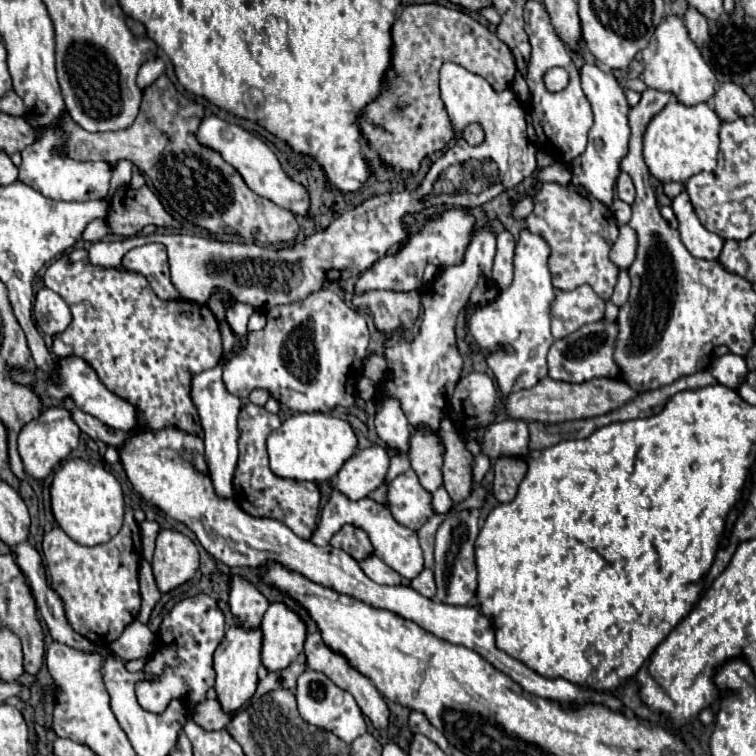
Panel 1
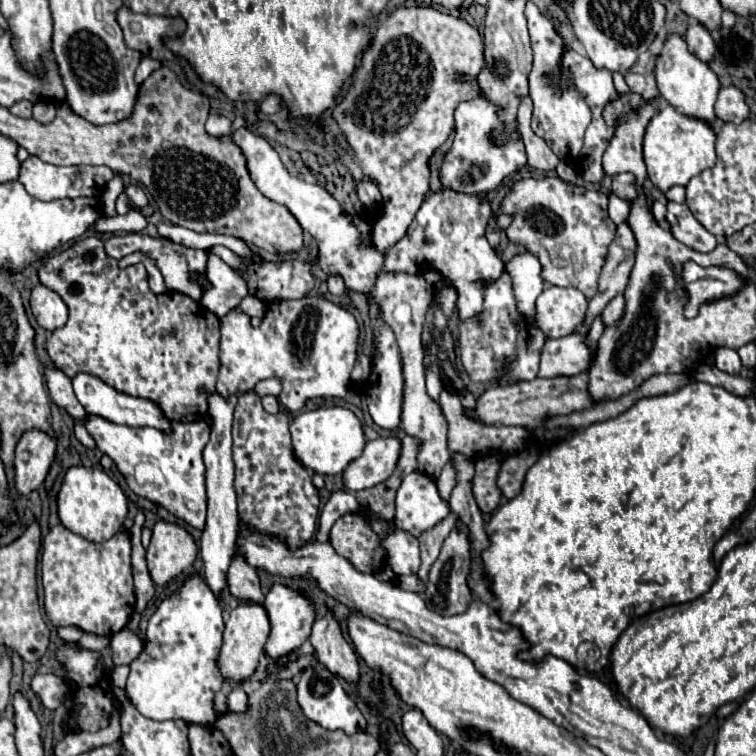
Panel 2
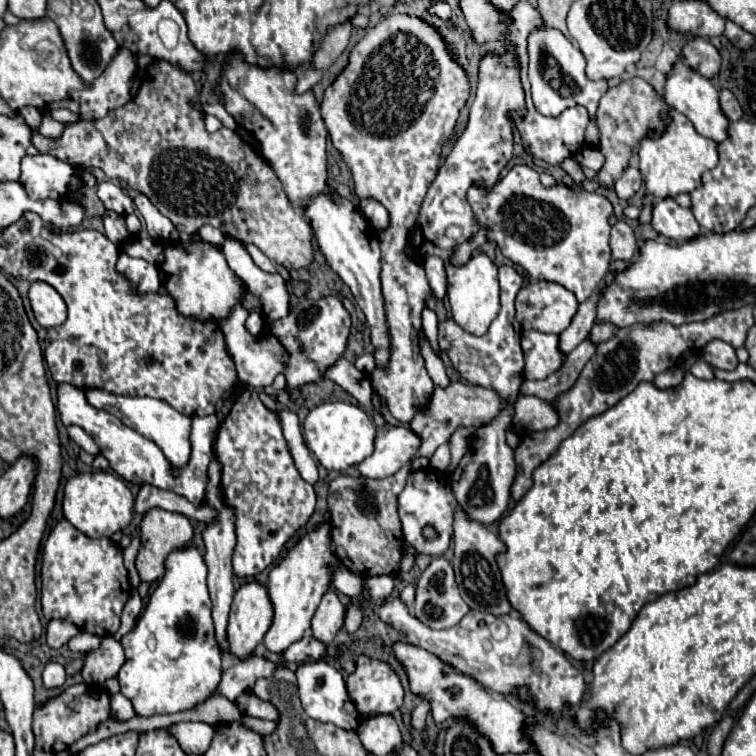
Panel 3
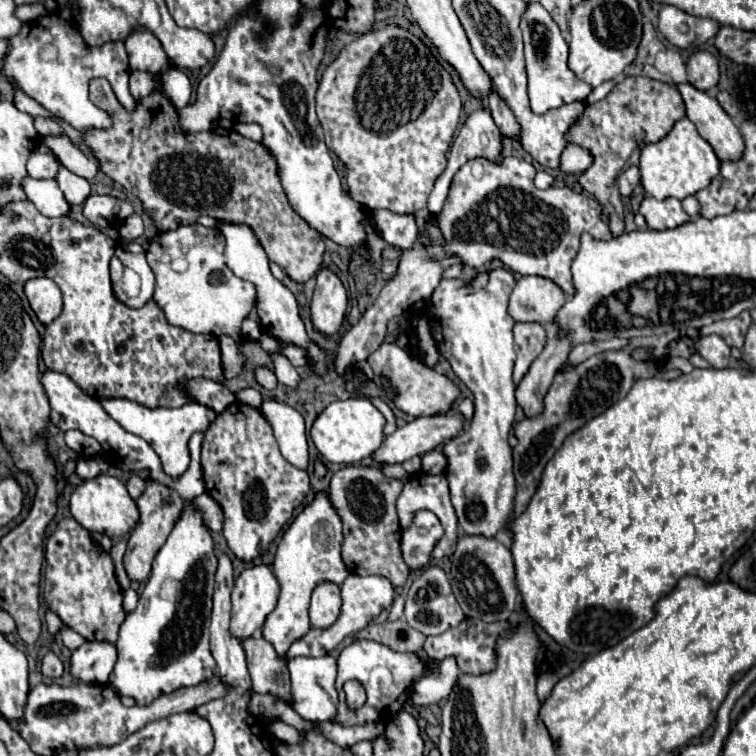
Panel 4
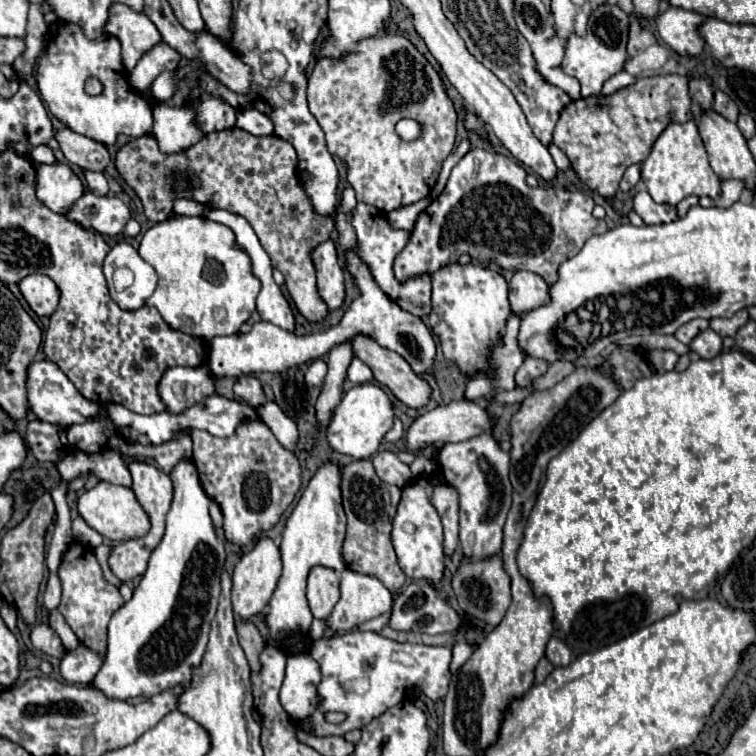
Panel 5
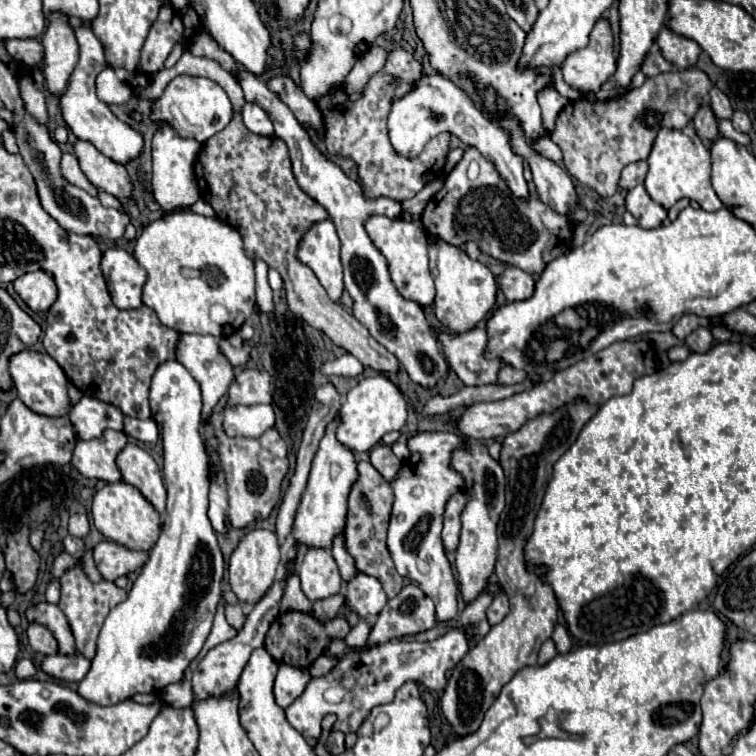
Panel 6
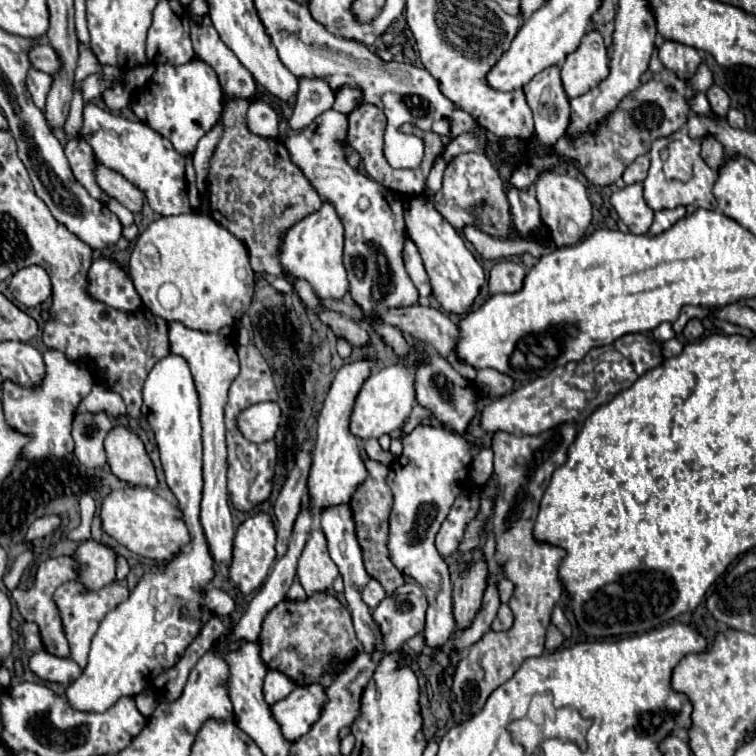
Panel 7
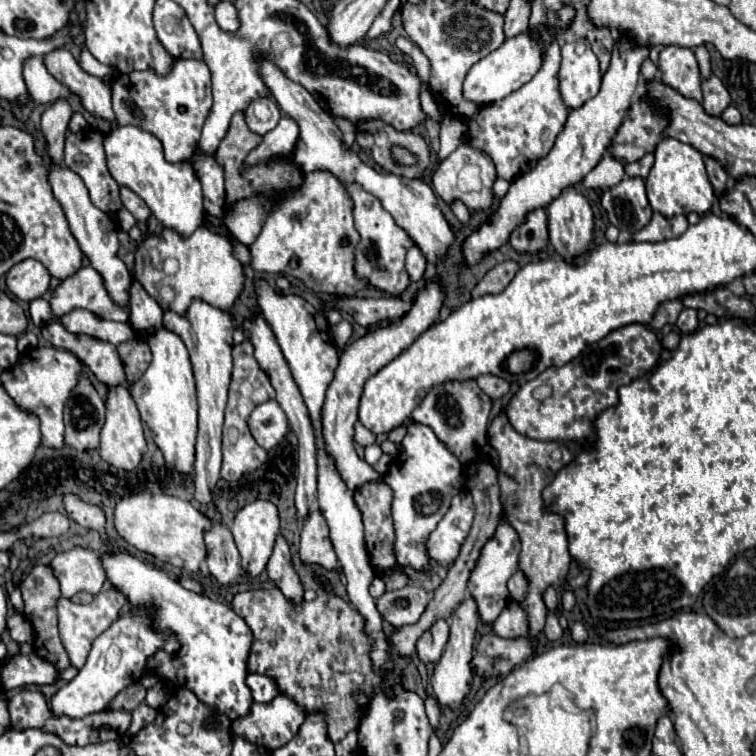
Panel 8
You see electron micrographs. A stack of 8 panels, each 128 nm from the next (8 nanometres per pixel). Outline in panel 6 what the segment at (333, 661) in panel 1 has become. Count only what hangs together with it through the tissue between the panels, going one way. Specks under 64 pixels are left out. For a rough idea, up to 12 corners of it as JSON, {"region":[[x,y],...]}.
{"region":[[308,548],[298,564],[310,602],[340,592],[328,550]]}

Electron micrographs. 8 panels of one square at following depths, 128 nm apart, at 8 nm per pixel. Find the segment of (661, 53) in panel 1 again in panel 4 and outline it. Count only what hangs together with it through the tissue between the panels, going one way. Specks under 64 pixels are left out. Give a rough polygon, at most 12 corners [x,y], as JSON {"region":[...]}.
{"region":[[676,84],[686,116],[720,160],[738,160],[744,140],[718,100]]}

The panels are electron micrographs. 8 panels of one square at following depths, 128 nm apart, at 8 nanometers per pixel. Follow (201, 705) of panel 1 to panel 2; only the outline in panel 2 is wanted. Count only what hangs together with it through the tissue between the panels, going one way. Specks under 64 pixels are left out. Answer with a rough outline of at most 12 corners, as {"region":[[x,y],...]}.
{"region":[[236,688],[226,696],[224,714],[240,714],[248,704],[246,692]]}

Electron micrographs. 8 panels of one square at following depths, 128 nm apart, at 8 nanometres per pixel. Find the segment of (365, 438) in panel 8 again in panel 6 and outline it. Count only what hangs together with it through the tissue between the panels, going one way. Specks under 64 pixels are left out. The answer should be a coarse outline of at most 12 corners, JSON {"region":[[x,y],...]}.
{"region":[[390,446],[370,450],[370,462],[388,482],[394,482],[402,462]]}

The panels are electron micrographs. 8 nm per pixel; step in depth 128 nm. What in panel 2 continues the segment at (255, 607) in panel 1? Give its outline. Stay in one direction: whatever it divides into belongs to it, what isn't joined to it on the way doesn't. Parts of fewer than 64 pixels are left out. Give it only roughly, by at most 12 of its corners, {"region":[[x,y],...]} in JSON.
{"region":[[240,556],[228,570],[230,594],[264,604],[258,574]]}

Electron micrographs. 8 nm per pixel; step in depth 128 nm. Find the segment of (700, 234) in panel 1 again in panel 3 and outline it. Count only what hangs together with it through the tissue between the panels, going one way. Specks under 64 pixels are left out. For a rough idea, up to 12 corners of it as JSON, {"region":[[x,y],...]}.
{"region":[[656,202],[652,226],[664,238],[688,242],[702,232],[690,208]]}

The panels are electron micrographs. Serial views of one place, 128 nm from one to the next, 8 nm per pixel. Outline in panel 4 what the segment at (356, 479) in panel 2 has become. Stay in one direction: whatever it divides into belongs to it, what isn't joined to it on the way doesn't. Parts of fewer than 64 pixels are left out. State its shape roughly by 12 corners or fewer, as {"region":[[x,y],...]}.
{"region":[[456,410],[414,418],[384,438],[374,468],[422,456],[464,430]]}

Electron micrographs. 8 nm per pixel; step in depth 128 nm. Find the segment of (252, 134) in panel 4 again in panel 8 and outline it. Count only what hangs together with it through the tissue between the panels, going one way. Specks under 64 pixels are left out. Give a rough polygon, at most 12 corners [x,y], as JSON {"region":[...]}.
{"region":[[272,96],[254,100],[246,124],[264,136],[282,118]]}

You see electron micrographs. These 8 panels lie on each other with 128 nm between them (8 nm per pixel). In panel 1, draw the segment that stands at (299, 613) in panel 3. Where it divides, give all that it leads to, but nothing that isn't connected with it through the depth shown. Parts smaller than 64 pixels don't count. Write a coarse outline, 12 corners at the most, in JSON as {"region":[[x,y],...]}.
{"region":[[284,604],[262,618],[262,664],[288,668],[306,626]]}

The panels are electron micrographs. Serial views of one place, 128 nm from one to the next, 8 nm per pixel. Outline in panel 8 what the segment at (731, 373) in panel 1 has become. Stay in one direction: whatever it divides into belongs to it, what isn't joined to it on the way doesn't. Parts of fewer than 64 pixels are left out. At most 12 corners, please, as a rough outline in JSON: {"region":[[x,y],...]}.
{"region":[[684,308],[678,316],[676,328],[682,334],[698,330],[696,310]]}

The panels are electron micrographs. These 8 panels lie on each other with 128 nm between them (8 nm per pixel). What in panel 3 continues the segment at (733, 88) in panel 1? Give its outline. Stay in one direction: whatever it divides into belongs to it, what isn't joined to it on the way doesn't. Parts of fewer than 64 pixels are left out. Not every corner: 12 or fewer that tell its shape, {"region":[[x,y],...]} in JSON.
{"region":[[720,90],[720,108],[730,122],[742,118],[732,90]]}

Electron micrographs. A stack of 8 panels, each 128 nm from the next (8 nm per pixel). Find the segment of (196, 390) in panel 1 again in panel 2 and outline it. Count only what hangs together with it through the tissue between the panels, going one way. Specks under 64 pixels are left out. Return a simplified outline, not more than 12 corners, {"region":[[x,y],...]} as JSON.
{"region":[[208,396],[204,448],[206,584],[220,596],[238,512],[232,460],[236,398]]}

